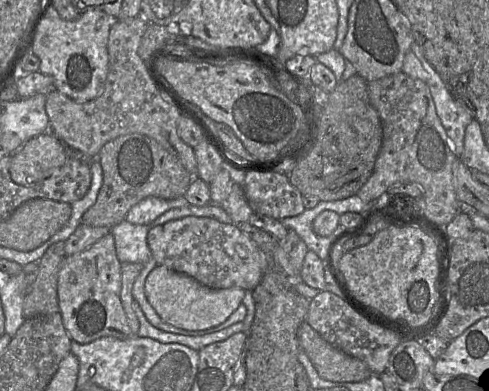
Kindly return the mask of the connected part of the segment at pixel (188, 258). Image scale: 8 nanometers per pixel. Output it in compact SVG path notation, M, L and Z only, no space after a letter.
M186 216L154 226L147 234L147 243L157 266L163 265L185 274L210 289L237 287L244 291L252 291L268 268L268 256L239 229L237 224L225 224L210 217Z

